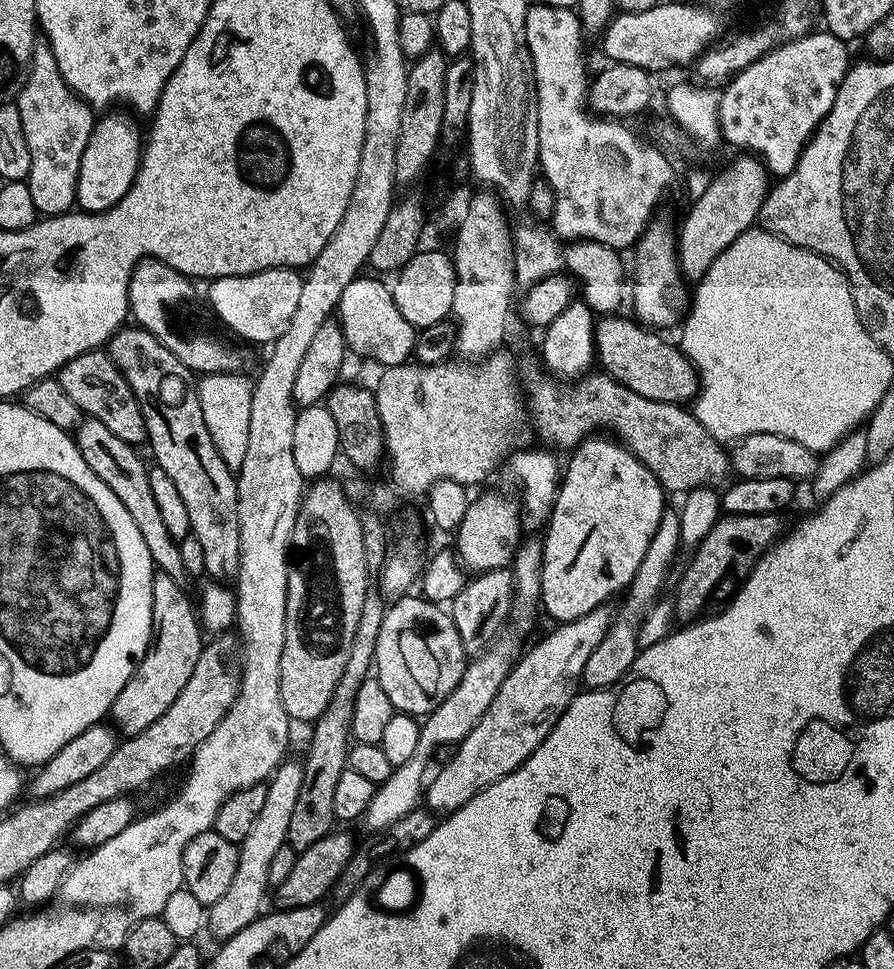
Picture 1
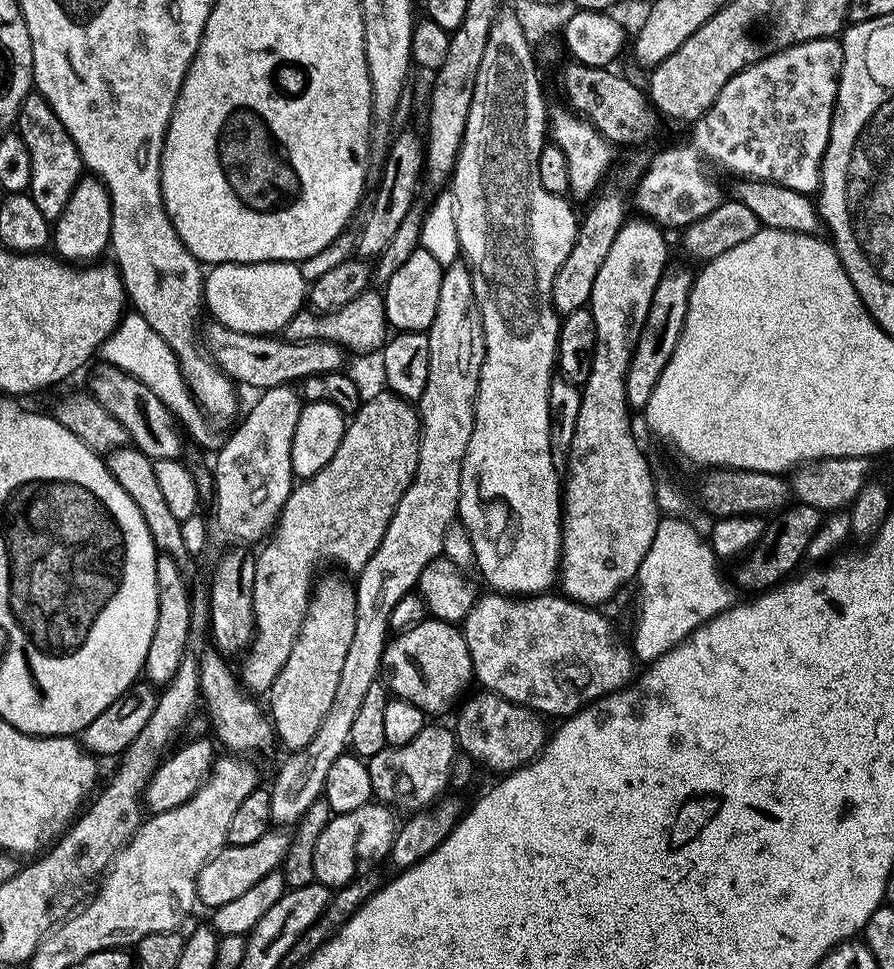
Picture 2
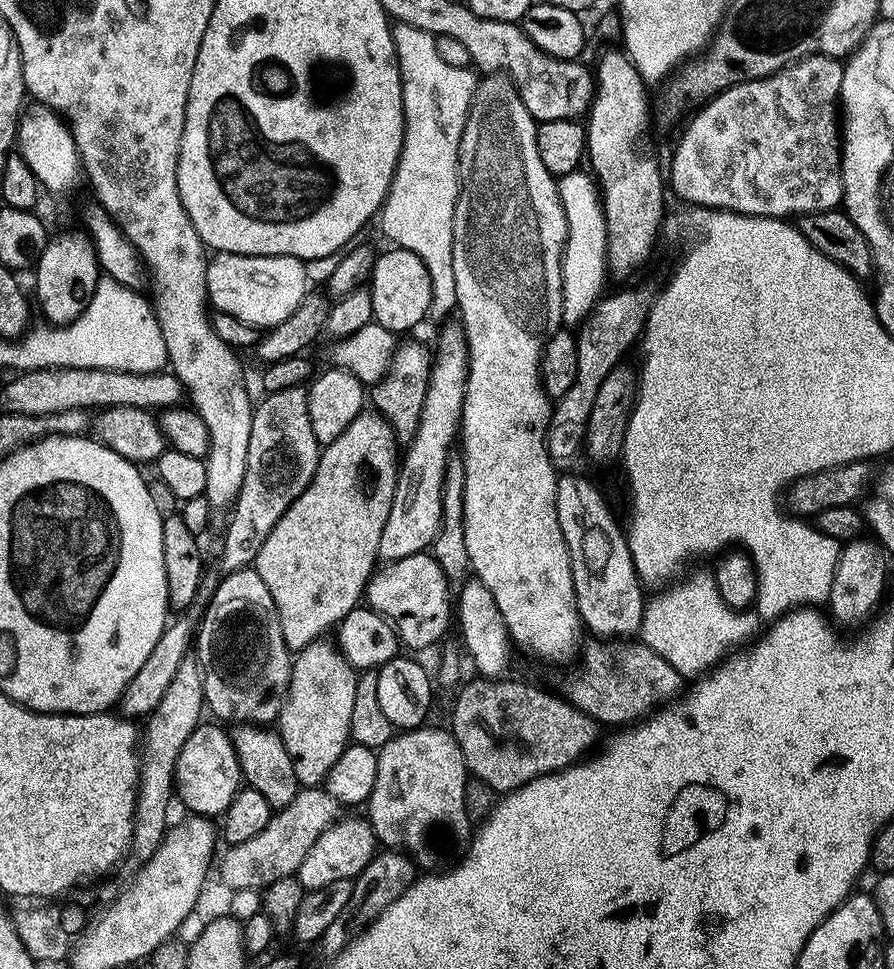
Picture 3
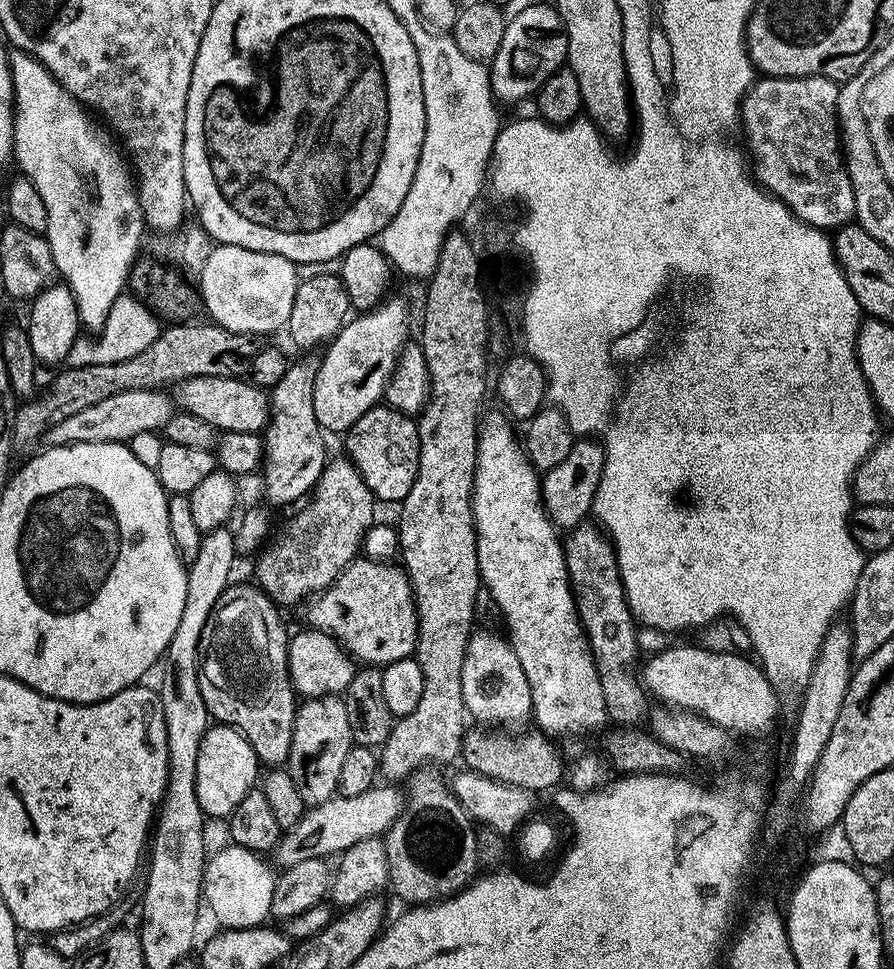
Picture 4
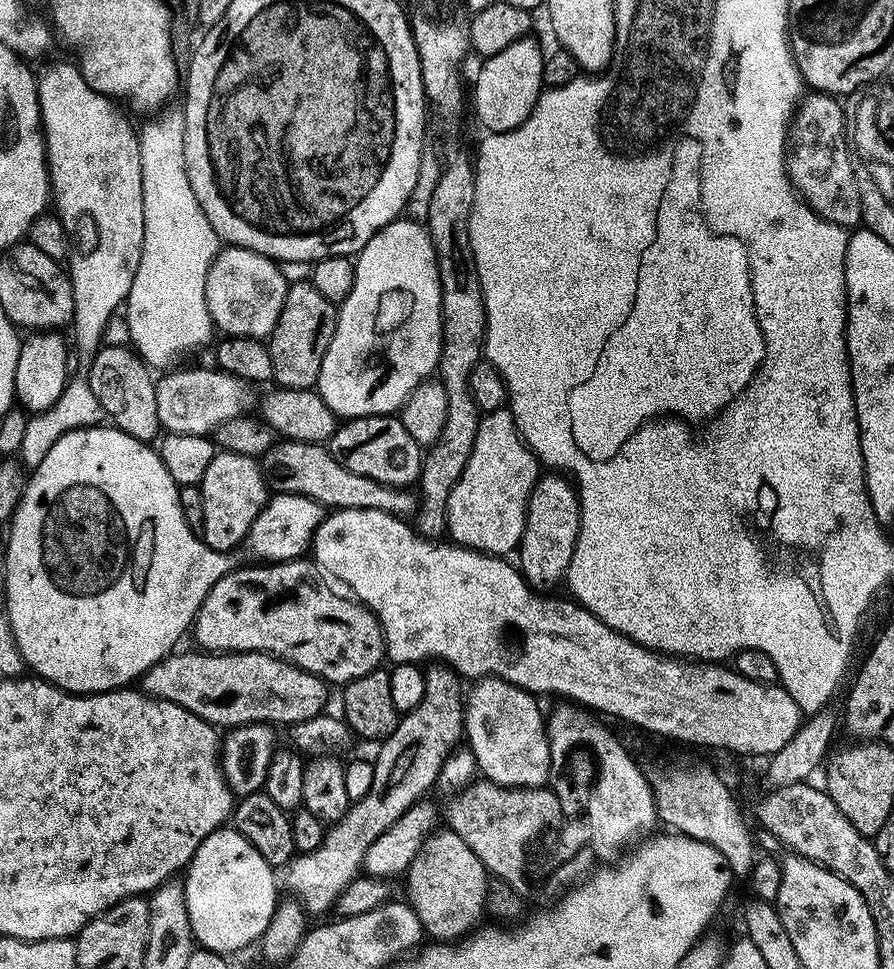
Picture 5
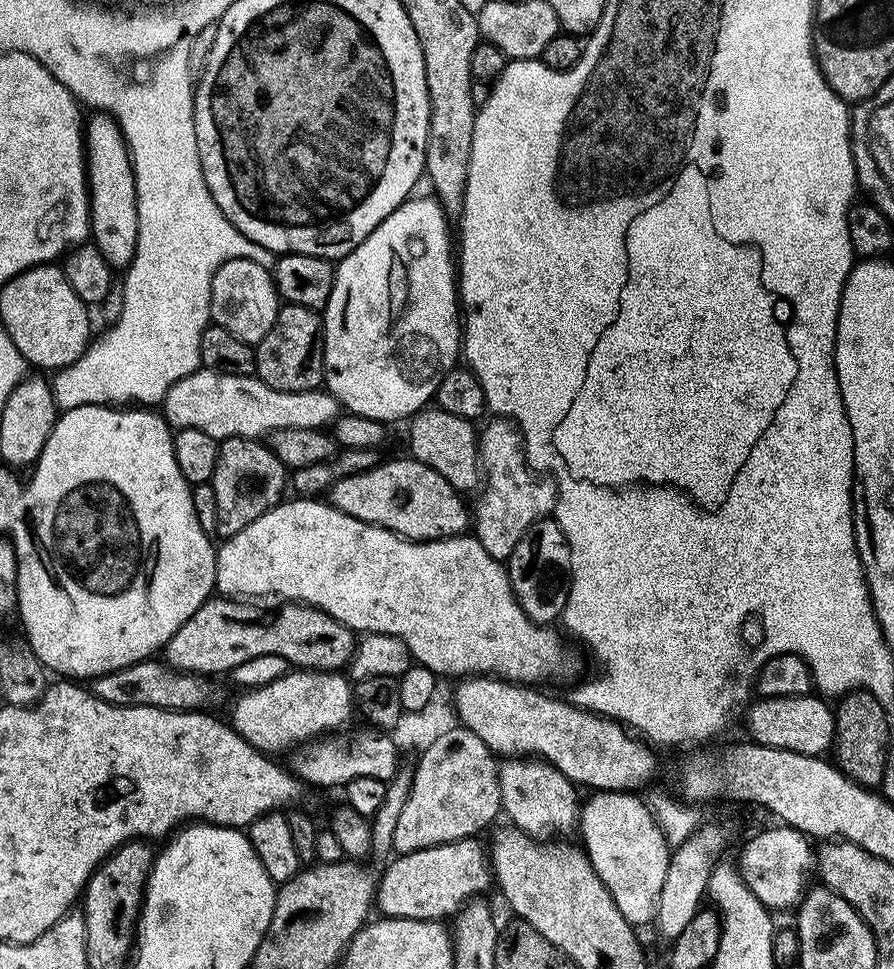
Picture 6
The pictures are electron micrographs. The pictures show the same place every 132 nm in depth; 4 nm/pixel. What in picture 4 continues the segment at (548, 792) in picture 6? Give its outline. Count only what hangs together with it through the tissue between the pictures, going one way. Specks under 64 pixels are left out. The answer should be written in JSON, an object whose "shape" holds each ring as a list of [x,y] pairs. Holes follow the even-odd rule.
{"shape":[[[476,630],[468,638],[466,658],[462,662],[464,711],[477,720],[477,725],[516,730],[519,724],[527,720],[529,723],[532,716],[530,682],[526,682],[522,662],[518,662],[518,654],[514,654],[511,643],[501,633],[500,636],[496,632]]]}

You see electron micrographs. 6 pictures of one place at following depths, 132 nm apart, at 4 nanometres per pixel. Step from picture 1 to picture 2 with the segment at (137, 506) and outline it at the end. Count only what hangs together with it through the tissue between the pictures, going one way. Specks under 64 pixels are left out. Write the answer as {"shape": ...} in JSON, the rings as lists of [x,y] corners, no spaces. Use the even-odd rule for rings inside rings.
{"shape":[[[125,446],[107,453],[106,463],[118,484],[126,490],[126,494],[130,494],[130,498],[138,506],[138,510],[142,510],[142,518],[146,518],[146,526],[150,530],[150,538],[156,544],[157,553],[174,558],[174,562],[178,562],[178,566],[184,571],[185,576],[195,577],[197,561],[184,545],[181,520],[174,518],[174,513],[166,506],[154,474],[152,459],[139,452],[135,446]],[[208,646],[200,657],[200,694],[204,706],[208,706],[208,716],[212,719],[215,739],[225,744],[227,751],[241,754],[246,758],[256,758],[259,752],[268,752],[272,743],[277,743],[276,729],[265,709],[255,704],[253,697],[241,686],[237,673],[228,666],[229,661],[215,647]]]}

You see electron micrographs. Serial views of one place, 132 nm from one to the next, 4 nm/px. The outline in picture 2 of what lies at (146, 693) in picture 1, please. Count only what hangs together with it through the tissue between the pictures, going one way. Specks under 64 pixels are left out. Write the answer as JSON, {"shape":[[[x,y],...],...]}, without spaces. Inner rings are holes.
{"shape":[[[163,554],[156,558],[156,585],[158,586],[158,618],[154,622],[154,638],[150,638],[150,650],[146,650],[143,675],[153,685],[163,686],[174,678],[185,652],[190,648],[190,618],[192,617],[193,593],[188,593],[189,577],[174,562]]]}

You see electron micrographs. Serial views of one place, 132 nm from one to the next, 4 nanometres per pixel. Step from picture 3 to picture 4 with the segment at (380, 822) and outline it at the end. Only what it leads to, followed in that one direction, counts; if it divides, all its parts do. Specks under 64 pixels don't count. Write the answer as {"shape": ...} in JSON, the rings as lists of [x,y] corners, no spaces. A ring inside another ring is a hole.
{"shape":[[[416,770],[411,773],[410,779],[407,781],[406,787],[406,807],[384,833],[382,839],[384,842],[384,853],[388,859],[388,883],[390,885],[390,892],[393,892],[400,900],[405,900],[405,905],[419,906],[421,904],[430,904],[438,900],[445,900],[448,896],[455,896],[457,892],[461,892],[463,888],[468,887],[472,883],[474,877],[477,875],[478,867],[475,858],[475,832],[474,821],[468,815],[468,811],[461,806],[458,798],[453,794],[451,787],[439,776],[439,771],[436,770]]]}

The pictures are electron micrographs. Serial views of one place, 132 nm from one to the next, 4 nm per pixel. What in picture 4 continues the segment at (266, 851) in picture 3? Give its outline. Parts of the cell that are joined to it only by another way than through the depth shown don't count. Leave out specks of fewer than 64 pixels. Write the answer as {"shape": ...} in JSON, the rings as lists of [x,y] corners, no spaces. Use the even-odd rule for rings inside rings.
{"shape":[[[374,786],[366,794],[353,796],[334,795],[326,802],[311,805],[298,822],[298,826],[287,829],[276,843],[274,857],[281,869],[289,868],[306,859],[331,858],[345,852],[354,842],[362,838],[383,837],[390,825],[400,817],[406,807],[406,796],[399,787]]]}

